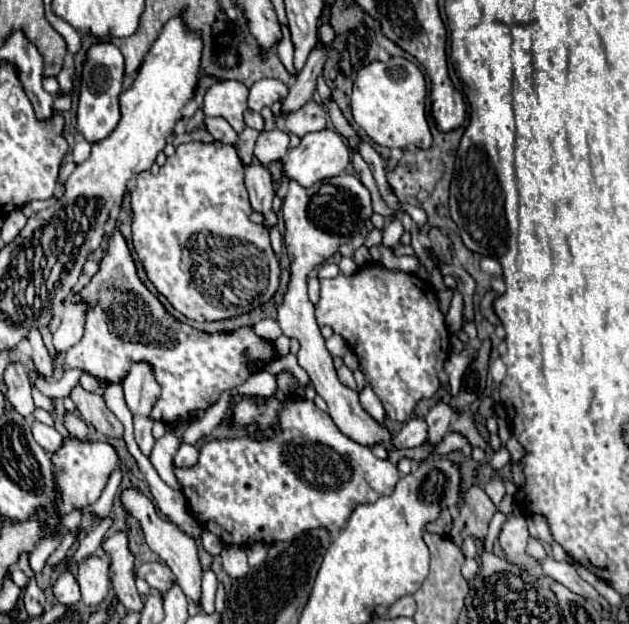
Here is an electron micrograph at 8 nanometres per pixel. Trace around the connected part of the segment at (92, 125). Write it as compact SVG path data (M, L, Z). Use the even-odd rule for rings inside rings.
M100 41L100 43L94 43L86 51L86 59L84 59L84 67L82 67L82 81L80 81L78 131L90 143L104 139L120 121L118 95L122 93L122 77L124 77L124 57L114 43Z

